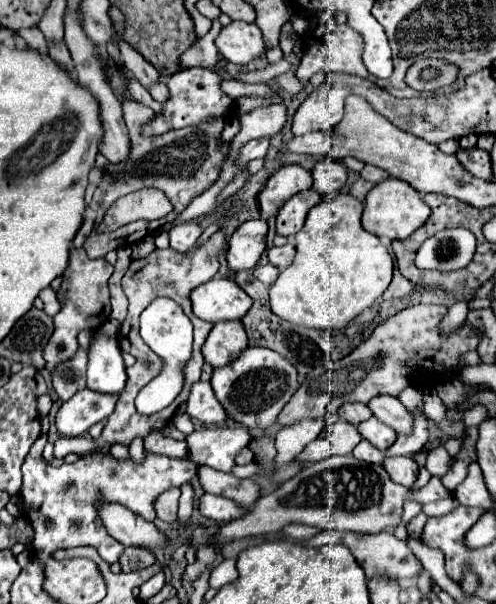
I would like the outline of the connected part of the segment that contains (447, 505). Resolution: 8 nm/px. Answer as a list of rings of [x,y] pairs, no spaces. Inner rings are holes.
[[[448,497],[448,499],[442,499],[442,501],[434,501],[434,503],[428,503],[428,505],[422,505],[422,511],[428,517],[440,517],[440,515],[450,513],[456,507],[458,507],[458,501],[454,497]]]

